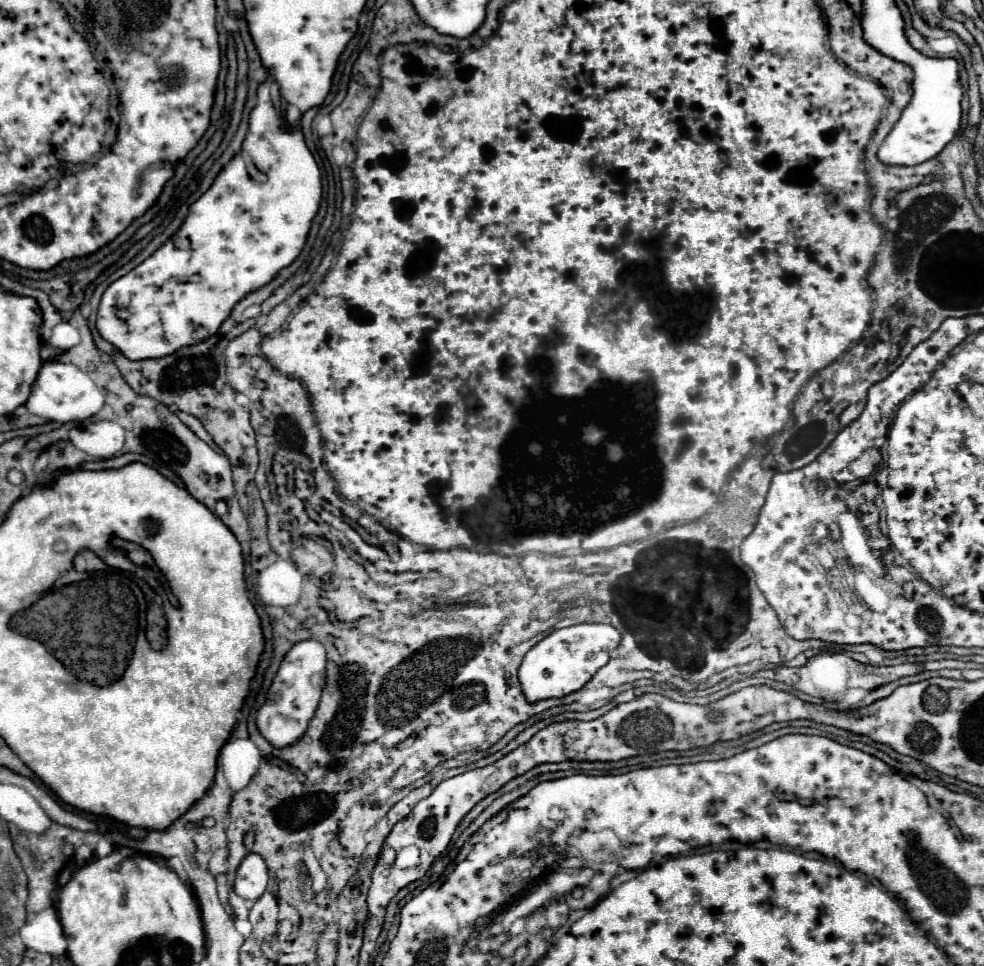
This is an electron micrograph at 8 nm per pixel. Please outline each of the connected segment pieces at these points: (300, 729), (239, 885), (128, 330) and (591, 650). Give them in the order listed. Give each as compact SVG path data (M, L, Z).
M318 640L296 642L288 650L284 660L280 662L280 668L268 688L266 702L258 708L256 726L258 726L260 734L276 748L286 748L286 746L298 742L316 712L324 682L326 682L324 646Z
M248 854L236 870L234 892L242 898L256 900L264 894L266 884L268 884L268 868L264 858L258 854Z
M276 132L276 136L266 136L266 142L262 142L256 152L258 158L254 162L256 168L266 176L264 182L256 182L250 176L246 166L248 160L244 156L234 156L216 176L212 186L194 204L190 204L188 216L180 230L144 262L122 278L114 280L104 290L98 306L96 328L100 336L118 348L126 358L162 358L182 346L206 340L208 336L216 334L236 302L240 302L248 292L266 286L300 254L310 230L310 222L320 206L322 182L318 164L302 134Z
M576 624L562 628L538 642L526 656L518 670L518 678L528 702L542 698L560 698L580 690L598 668L602 668L612 650L620 644L620 632L612 624Z

